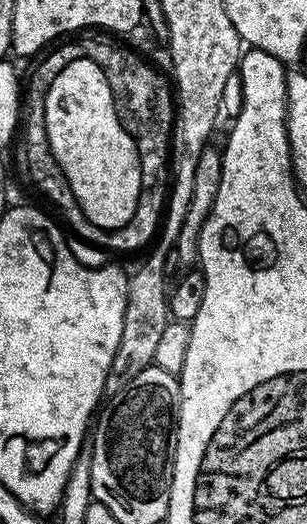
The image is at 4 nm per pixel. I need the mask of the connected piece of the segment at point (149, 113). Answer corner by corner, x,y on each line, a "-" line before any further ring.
114,46
110,50
110,66
105,67
106,78
110,82
110,87
114,93
114,107
120,112
120,117
126,127
127,132
132,136
136,144
138,153
138,163
140,164
140,196
136,204
136,212
132,220
120,230
100,230
91,228
81,241
86,244
95,242
98,246
103,246
106,250
142,250
155,241
160,230
160,223
164,218
164,207
168,197
168,183
172,178
170,169
170,134
174,130
174,115
176,113
176,94
172,89
172,82
166,78
150,62
145,62
138,54
133,54
130,50
125,50
122,46

